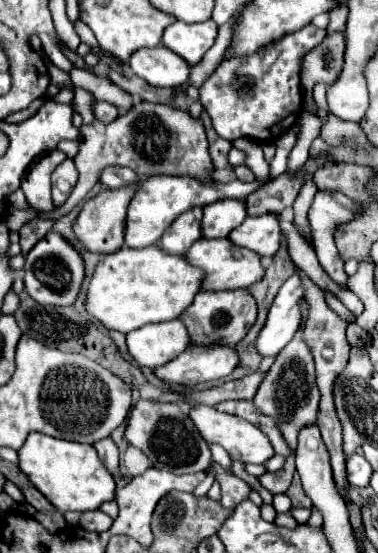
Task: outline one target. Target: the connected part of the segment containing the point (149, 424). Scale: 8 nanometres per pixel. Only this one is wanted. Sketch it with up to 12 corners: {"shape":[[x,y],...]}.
{"shape":[[138,400],[124,438],[178,476],[208,470],[184,404]]}

